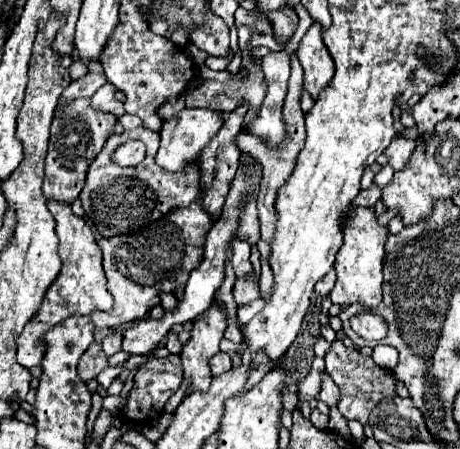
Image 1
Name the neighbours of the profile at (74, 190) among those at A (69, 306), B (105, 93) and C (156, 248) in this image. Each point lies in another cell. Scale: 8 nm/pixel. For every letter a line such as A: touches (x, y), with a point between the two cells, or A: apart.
A: touches (59, 200)
B: touches (98, 109)
C: apart

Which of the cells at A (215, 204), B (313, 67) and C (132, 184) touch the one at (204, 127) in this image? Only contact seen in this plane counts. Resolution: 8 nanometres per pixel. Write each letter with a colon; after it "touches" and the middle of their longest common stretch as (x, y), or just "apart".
A: touches (209, 142)
B: apart
C: touches (164, 168)

